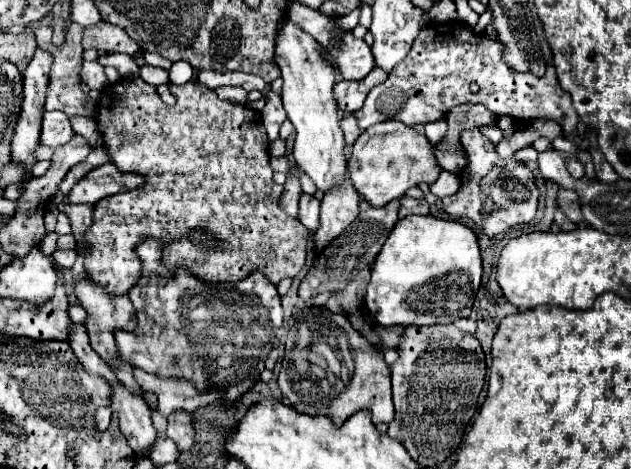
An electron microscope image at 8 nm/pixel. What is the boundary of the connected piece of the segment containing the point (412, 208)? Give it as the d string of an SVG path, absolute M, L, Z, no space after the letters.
M403 196L403 198L401 198L399 216L405 218L405 216L409 216L409 214L429 214L429 204L427 204L427 200L417 200L417 198Z

